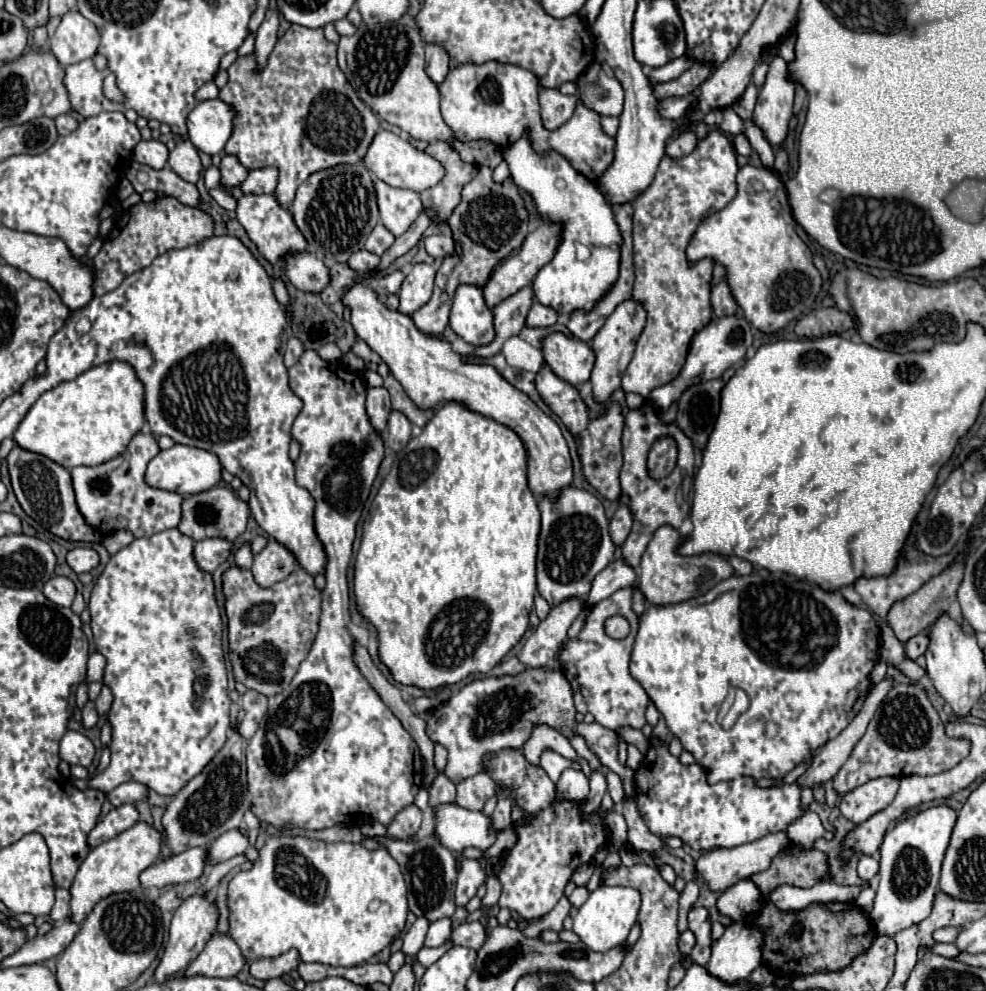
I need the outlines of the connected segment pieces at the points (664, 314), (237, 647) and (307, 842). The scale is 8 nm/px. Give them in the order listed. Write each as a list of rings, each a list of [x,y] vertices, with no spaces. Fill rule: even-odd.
[[[711,131],[707,139],[699,141],[699,147],[691,155],[681,157],[681,159],[671,159],[665,155],[659,163],[653,183],[633,199],[633,209],[635,209],[635,213],[633,213],[633,251],[635,251],[633,299],[645,309],[647,323],[645,323],[641,337],[637,339],[635,355],[633,355],[627,371],[623,373],[621,387],[625,393],[637,393],[637,395],[647,397],[655,387],[661,387],[661,385],[669,383],[671,379],[675,379],[685,363],[693,335],[701,327],[711,323],[713,311],[711,311],[709,293],[711,293],[713,261],[703,259],[691,267],[685,257],[685,247],[687,247],[691,235],[695,233],[697,225],[707,215],[723,209],[735,197],[737,169],[739,167],[737,167],[735,151],[733,151],[731,143],[727,141],[727,137],[721,135],[719,131]]]
[[[239,567],[225,571],[223,591],[227,597],[225,613],[229,617],[229,657],[235,679],[267,697],[281,693],[291,683],[317,635],[321,591],[317,591],[313,577],[303,569],[291,573],[285,581],[263,589],[255,583],[251,571],[243,571]]]
[[[271,837],[271,839],[267,839],[265,847],[259,851],[259,861],[253,863],[253,869],[241,871],[231,879],[231,883],[229,883],[229,907],[231,907],[229,935],[241,947],[247,961],[261,959],[261,957],[277,957],[281,953],[287,953],[289,949],[297,949],[301,955],[301,961],[323,963],[323,965],[341,965],[341,967],[361,965],[361,963],[369,961],[373,955],[377,955],[383,947],[387,947],[399,935],[399,931],[405,927],[405,919],[409,913],[407,899],[405,899],[403,875],[399,871],[397,861],[389,855],[387,849],[379,847],[375,851],[369,851],[361,843],[325,843],[325,841],[305,839],[305,837]],[[371,901],[379,901],[379,905],[373,911],[371,911]]]

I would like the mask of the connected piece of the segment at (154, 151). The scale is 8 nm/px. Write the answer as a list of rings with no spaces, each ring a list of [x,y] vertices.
[[[141,141],[137,143],[135,151],[133,151],[133,159],[149,165],[153,169],[163,169],[167,165],[167,157],[169,157],[169,149],[165,147],[163,141]]]

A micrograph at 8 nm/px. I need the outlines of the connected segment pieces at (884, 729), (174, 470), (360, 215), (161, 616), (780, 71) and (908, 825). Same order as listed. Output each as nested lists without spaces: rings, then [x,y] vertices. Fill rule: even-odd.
[[[901,683],[895,685],[881,707],[877,707],[873,719],[861,741],[855,745],[851,757],[833,777],[833,787],[839,795],[877,779],[877,777],[907,777],[907,775],[937,775],[949,771],[961,759],[969,755],[967,739],[953,739],[945,735],[945,725],[939,719],[939,713],[927,699],[925,689]]]
[[[175,443],[169,449],[159,451],[149,461],[147,471],[145,471],[145,483],[149,483],[149,487],[173,491],[173,493],[179,493],[183,497],[207,491],[207,489],[211,489],[219,481],[221,481],[221,463],[219,463],[217,455],[213,455],[213,453],[205,451],[205,449],[197,449],[197,447],[189,447],[189,445],[179,445],[179,443]]]
[[[361,161],[317,171],[299,185],[289,211],[307,243],[319,255],[343,263],[349,255],[363,249],[365,239],[379,221],[373,177]]]
[[[169,529],[169,531],[161,531],[153,537],[135,539],[131,545],[123,547],[117,555],[111,557],[111,561],[107,563],[101,577],[95,581],[91,601],[89,601],[91,629],[93,629],[93,639],[95,639],[97,651],[107,659],[103,683],[113,693],[113,705],[107,715],[111,731],[113,731],[113,739],[111,739],[111,763],[101,775],[89,779],[91,789],[109,793],[121,783],[139,781],[139,783],[147,785],[149,789],[157,791],[159,795],[175,795],[189,779],[193,779],[197,773],[203,771],[203,767],[215,757],[215,753],[227,741],[227,729],[231,725],[231,721],[229,721],[231,699],[227,695],[227,667],[225,667],[225,657],[223,657],[223,619],[221,619],[221,609],[215,599],[213,577],[211,577],[211,573],[201,571],[199,565],[195,563],[193,545],[195,545],[195,541],[189,539],[187,535],[179,533],[179,529]]]
[[[775,57],[769,63],[767,81],[759,91],[753,111],[755,125],[763,131],[773,147],[781,147],[789,133],[789,119],[793,117],[795,85],[787,81],[787,61]]]
[[[939,805],[919,811],[917,815],[897,823],[891,831],[887,831],[881,845],[879,887],[875,907],[871,911],[871,921],[877,935],[895,935],[901,929],[923,921],[931,913],[933,899],[939,887],[937,877],[955,821],[957,813],[951,807]]]

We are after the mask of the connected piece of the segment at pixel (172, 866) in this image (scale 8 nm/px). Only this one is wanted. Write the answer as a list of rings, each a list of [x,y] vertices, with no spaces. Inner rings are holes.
[[[191,847],[189,851],[183,851],[179,855],[169,855],[167,859],[159,859],[153,865],[149,865],[145,871],[141,871],[139,875],[141,889],[149,887],[163,889],[167,885],[199,879],[205,863],[207,863],[207,851],[201,847]]]

